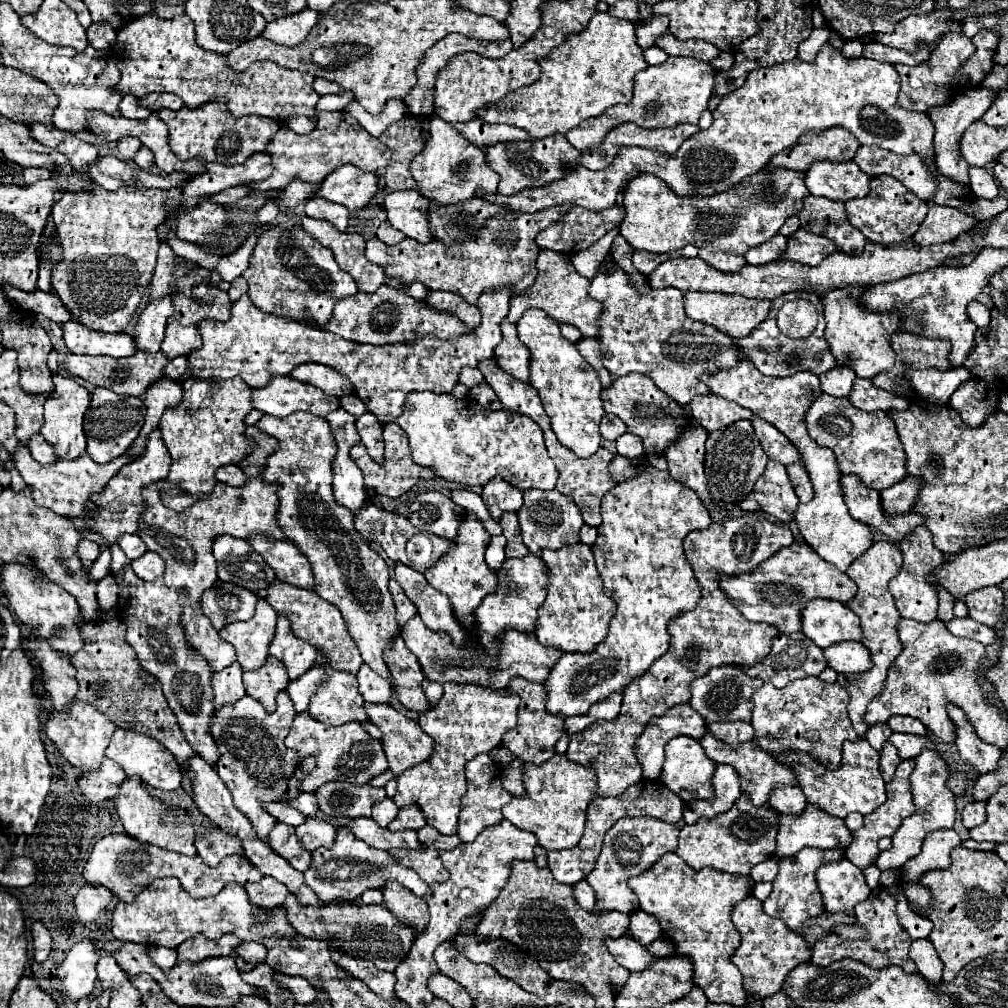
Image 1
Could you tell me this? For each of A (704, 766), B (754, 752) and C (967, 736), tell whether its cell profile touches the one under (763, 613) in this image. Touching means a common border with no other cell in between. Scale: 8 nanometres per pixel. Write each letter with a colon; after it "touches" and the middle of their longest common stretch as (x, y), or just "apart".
A: apart
B: apart
C: apart

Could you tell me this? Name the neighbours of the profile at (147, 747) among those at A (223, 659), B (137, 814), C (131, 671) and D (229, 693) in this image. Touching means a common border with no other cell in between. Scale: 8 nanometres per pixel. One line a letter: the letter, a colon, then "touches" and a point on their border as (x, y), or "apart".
A: apart
B: touches (138, 778)
C: touches (156, 740)
D: apart

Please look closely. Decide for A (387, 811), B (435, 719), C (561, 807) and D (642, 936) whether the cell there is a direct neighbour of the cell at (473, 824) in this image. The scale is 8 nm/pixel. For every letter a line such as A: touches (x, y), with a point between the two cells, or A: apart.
A: apart
B: touches (465, 787)
C: touches (504, 805)
D: apart

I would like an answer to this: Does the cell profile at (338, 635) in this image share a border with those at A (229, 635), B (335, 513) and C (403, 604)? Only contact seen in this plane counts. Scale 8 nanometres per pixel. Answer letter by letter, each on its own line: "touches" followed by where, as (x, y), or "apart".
A: touches (269, 606)
B: touches (344, 622)
C: apart

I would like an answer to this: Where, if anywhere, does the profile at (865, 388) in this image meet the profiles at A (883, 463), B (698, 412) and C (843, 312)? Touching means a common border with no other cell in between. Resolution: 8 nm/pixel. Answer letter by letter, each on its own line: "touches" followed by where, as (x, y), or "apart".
A: touches (863, 410)
B: apart
C: touches (863, 377)

